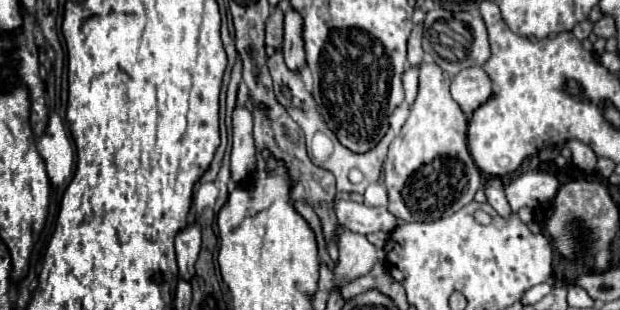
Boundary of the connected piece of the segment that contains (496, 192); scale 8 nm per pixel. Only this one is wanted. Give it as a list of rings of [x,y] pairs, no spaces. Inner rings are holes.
[[[491,180],[491,182],[487,182],[487,186],[485,186],[485,196],[487,196],[487,202],[497,210],[499,216],[507,218],[507,216],[511,214],[509,202],[505,200],[505,192],[503,192],[503,186],[501,186],[501,180]]]

